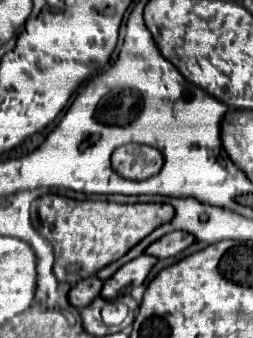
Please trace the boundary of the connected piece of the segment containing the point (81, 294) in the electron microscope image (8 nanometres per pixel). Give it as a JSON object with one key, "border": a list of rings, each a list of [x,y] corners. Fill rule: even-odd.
{"border":[[[90,276],[86,280],[80,280],[76,286],[70,288],[68,292],[68,300],[72,306],[76,308],[82,308],[86,304],[90,304],[94,298],[100,296],[100,290],[102,290],[102,280],[98,276]]]}

